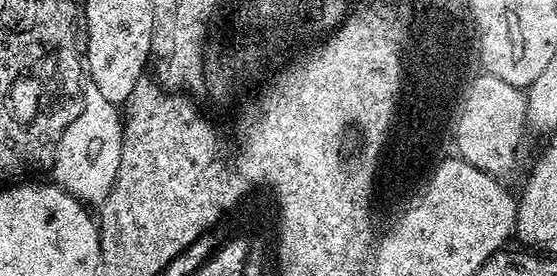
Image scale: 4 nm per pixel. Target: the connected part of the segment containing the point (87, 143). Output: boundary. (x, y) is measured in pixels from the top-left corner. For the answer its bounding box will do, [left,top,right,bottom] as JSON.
[50,80,124,204]

